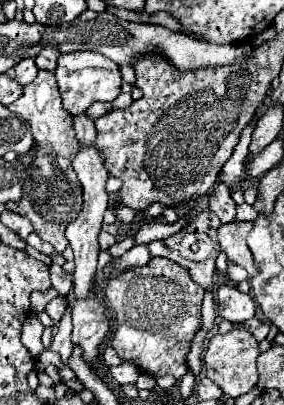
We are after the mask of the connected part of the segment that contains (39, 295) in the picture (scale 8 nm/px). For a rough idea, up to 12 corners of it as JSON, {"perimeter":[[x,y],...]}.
{"perimeter":[[55,288],[31,294],[31,308],[43,312],[53,298],[59,296]]}

